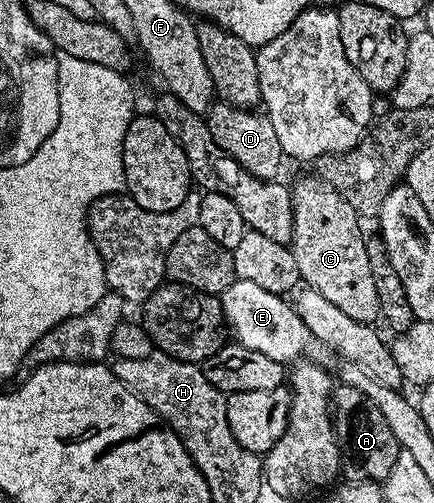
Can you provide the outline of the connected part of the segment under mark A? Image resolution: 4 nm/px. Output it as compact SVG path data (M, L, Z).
M343 383L337 384L333 388L330 408L334 414L336 439L340 443L340 460L343 472L345 474L352 473L350 475L352 481L374 481L377 483L387 481L390 471L402 450L398 439L394 439L394 431L390 431L390 427L386 427L386 419L382 419L382 411L378 411L375 403L365 393L358 391L358 387Z

